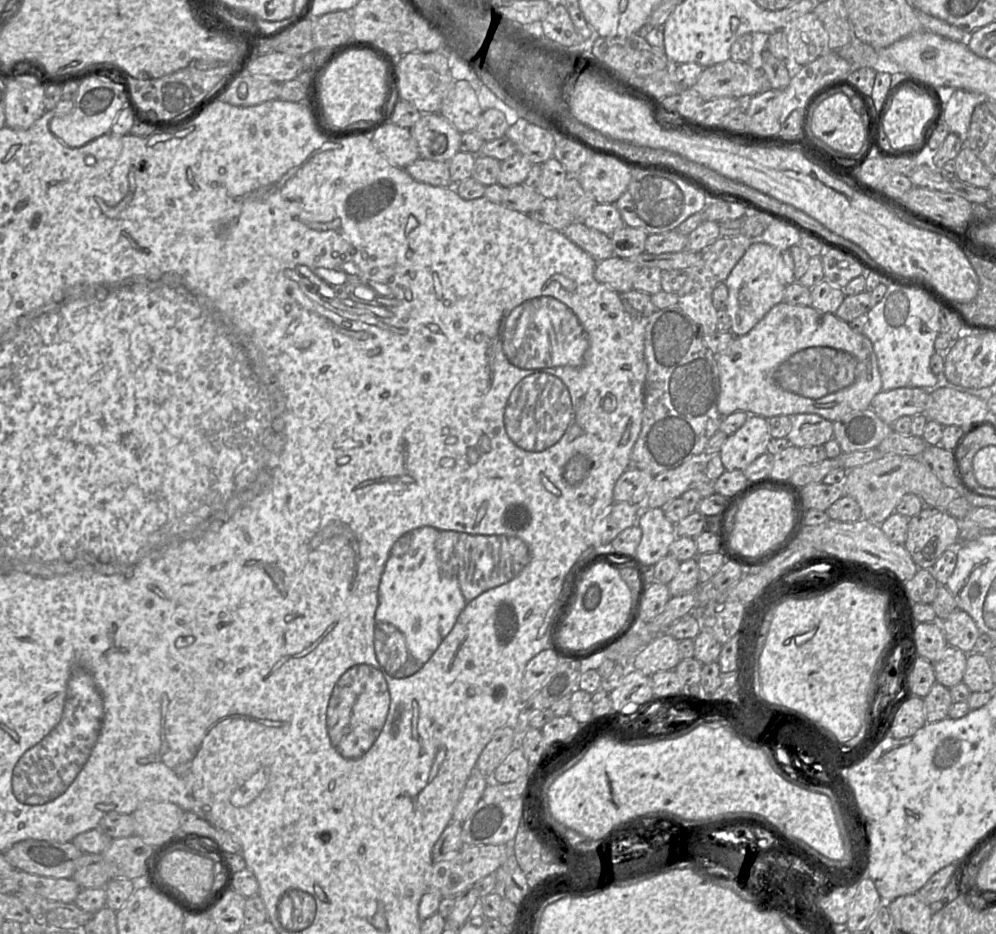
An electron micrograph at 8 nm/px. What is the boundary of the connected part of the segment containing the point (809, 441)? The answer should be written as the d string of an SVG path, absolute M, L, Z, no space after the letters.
M813 413L789 416L791 430L786 436L791 445L799 448L824 445L833 438L833 422Z

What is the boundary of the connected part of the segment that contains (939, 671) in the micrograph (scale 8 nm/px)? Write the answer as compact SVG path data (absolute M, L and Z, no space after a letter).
M948 645L942 658L936 662L931 662L934 667L936 682L947 688L952 688L963 682L967 655L962 650Z

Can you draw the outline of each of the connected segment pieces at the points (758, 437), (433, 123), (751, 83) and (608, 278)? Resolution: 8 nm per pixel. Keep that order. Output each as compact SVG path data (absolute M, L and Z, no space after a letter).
M748 415L745 423L726 438L720 449L720 459L725 470L743 471L767 451L771 438L767 418Z
M422 113L410 130L421 158L448 162L460 150L461 132L440 113Z
M728 59L704 68L690 89L706 101L720 97L746 100L766 88L767 79L762 69Z
M613 255L597 262L594 277L598 282L620 294L633 289L633 282L639 269L631 260Z

